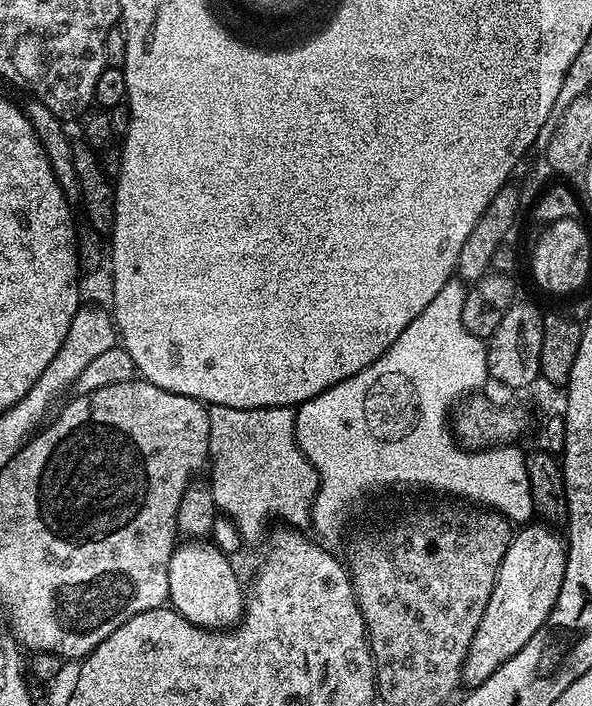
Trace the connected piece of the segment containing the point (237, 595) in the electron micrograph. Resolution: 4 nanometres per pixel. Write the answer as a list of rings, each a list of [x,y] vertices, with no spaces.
[[[211,542],[181,543],[170,558],[168,599],[171,607],[175,608],[178,614],[182,614],[182,618],[199,628],[235,629],[246,611],[246,592],[244,596],[232,563],[233,561],[223,552],[219,552]]]

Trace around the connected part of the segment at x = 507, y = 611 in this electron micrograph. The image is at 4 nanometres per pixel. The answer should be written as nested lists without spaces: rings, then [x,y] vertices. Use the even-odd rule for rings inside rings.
[[[544,522],[532,523],[525,523],[521,527],[525,528],[521,532],[519,529],[513,535],[502,558],[502,566],[498,566],[494,590],[490,594],[490,602],[486,602],[486,614],[482,614],[478,630],[474,630],[470,650],[464,659],[462,680],[465,685],[481,684],[486,678],[490,678],[490,674],[494,674],[494,670],[498,670],[498,666],[502,666],[510,657],[518,654],[518,650],[522,650],[522,646],[526,646],[526,642],[530,642],[534,634],[538,634],[542,622],[546,622],[550,610],[554,610],[554,602],[558,602],[558,590],[562,590],[562,578],[566,574],[566,544],[561,533],[560,536],[556,533],[559,531],[555,527]]]

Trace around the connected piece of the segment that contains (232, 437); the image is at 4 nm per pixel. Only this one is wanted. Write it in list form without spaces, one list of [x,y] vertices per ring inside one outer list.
[[[211,405],[208,408],[208,421],[210,422],[210,442],[208,443],[210,472],[212,468],[212,481],[210,487],[212,489],[212,497],[214,498],[217,511],[231,520],[239,534],[243,537],[245,543],[252,544],[258,541],[266,532],[269,520],[282,520],[286,522],[287,527],[302,530],[305,525],[311,523],[312,504],[316,499],[317,486],[319,480],[317,472],[314,470],[312,464],[302,454],[300,447],[296,440],[296,424],[295,411],[292,408],[286,407],[268,407],[268,408],[251,408],[250,410],[238,410],[237,407],[226,407]]]

